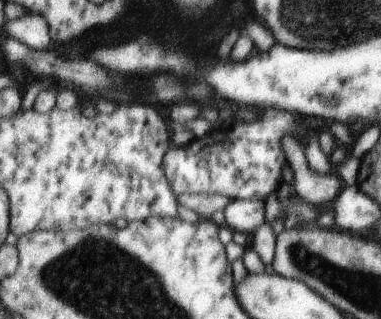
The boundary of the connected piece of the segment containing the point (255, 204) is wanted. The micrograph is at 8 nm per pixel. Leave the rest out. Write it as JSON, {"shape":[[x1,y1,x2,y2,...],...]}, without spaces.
{"shape":[[259,199,231,200,224,211,227,227,233,232,255,233,265,223,265,202]]}

